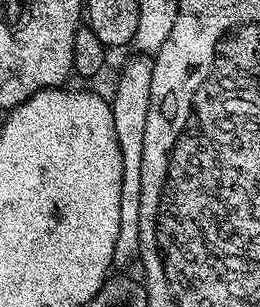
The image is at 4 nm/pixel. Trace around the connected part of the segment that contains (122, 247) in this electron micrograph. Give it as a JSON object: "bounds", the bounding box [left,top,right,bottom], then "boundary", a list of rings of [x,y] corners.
{"bounds":[110,56,153,272],"boundary":[[[139,56],[123,66],[115,82],[115,98],[110,99],[113,130],[121,148],[121,228],[117,228],[117,244],[113,248],[113,266],[123,272],[139,257],[139,221],[141,220],[141,156],[145,153],[145,124],[149,117],[149,84],[153,80],[152,59]]]}

